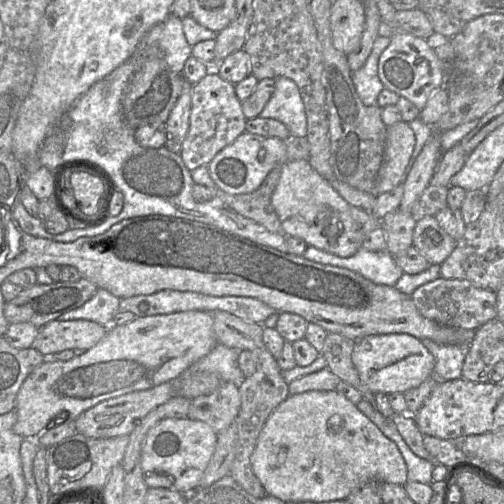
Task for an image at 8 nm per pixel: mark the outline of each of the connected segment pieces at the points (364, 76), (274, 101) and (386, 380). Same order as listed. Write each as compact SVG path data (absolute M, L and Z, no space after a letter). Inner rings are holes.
M378 37L364 65L351 72L357 95L366 106L378 105L379 93L385 89L378 76L378 62L382 52L389 46L391 38Z
M287 77L273 79L275 90L259 116L282 122L295 137L306 137L306 112L298 86Z
M409 334L370 335L355 339L351 355L360 380L372 393L401 393L434 376L435 359L423 343Z

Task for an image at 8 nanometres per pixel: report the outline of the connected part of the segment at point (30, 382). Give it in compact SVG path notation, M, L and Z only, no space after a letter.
M183 311L170 314L136 317L123 325L108 326L106 335L92 348L68 361L46 360L37 366L24 380L17 396L15 411L17 421L13 426L16 434L38 437L45 430L76 418L98 403L134 391L151 389L177 379L191 365L207 356L218 343L213 317L206 311Z

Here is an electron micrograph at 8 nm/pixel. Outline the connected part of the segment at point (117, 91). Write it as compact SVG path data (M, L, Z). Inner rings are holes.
M171 14L147 33L123 64L94 83L61 117L56 129L49 134L39 150L40 166L52 171L64 161L86 158L98 163L110 174L117 191L123 194L124 205L117 216L110 216L100 226L96 226L96 229L103 226L103 233L125 219L142 216L176 217L209 224L281 252L288 252L286 235L270 232L237 213L219 196L207 202L194 200L192 189L195 183L218 189L209 174L208 165L190 171L181 156L168 150L165 145L145 148L136 141L135 130L125 123L122 108L123 96L133 75L145 61L154 58L164 59L172 71L182 73L186 60L192 56L192 47L186 40L182 19L176 15Z

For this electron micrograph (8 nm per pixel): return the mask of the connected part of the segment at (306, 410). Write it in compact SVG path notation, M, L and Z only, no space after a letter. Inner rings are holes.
M310 390L289 395L264 424L251 457L251 464L267 495L283 502L345 500L354 490L371 481L402 486L407 483L406 464L396 444L361 413L355 404L336 390Z

